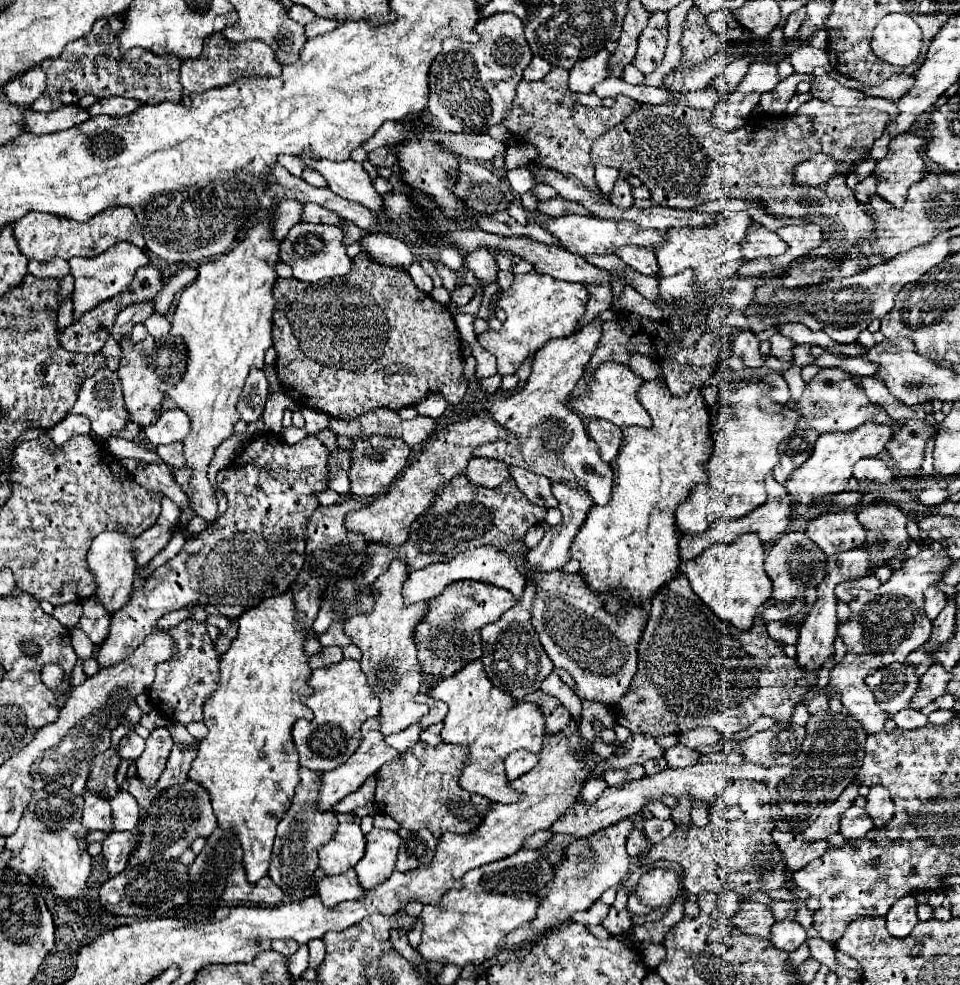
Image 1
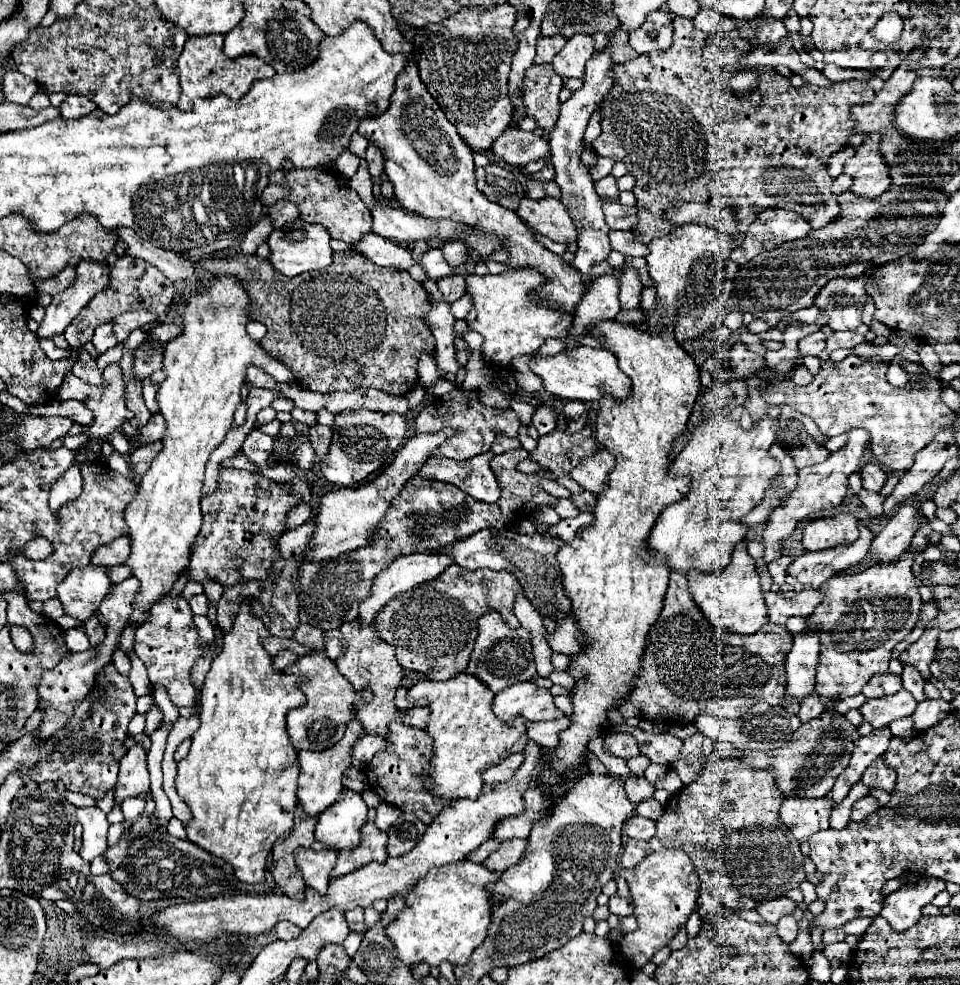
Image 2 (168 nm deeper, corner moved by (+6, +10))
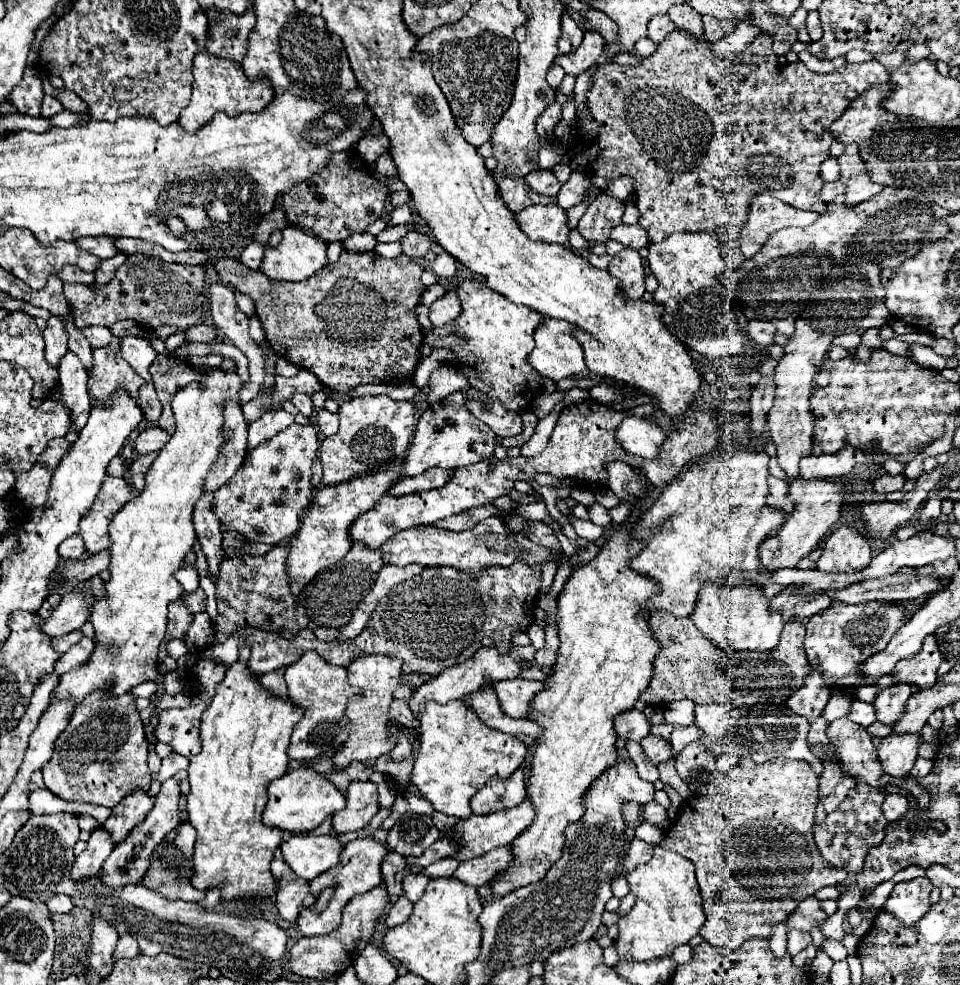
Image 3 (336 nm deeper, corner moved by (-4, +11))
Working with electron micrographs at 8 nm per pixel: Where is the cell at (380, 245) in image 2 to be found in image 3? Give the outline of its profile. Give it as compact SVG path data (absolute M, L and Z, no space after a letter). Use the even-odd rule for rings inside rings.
M438 251L438 257L434 261L426 261L424 257L412 257L412 261L428 271L434 271L438 277L454 277L458 271L458 261L446 251Z

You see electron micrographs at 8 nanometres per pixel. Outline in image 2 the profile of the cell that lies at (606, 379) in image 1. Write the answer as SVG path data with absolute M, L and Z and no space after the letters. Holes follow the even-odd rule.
M578 346L574 352L560 352L554 356L534 356L530 360L530 370L542 378L544 388L550 394L556 394L566 400L596 402L604 394L612 394L614 398L626 398L630 394L630 380L618 368L616 356L604 348Z

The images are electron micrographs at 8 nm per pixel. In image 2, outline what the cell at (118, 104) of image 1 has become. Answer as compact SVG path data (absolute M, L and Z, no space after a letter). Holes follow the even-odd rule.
M70 94L66 96L66 100L58 106L60 116L62 118L80 118L90 114L92 110L96 110L96 106L92 104L92 100L86 100L86 96L78 96L78 94Z

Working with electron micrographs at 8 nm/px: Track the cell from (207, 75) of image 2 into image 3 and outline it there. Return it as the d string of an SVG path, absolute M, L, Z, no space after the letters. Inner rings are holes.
M202 51L194 57L192 75L194 75L192 99L190 99L190 105L180 113L180 119L178 119L178 123L186 131L196 131L204 123L208 123L216 111L224 111L228 115L240 115L244 111L250 111L250 113L262 111L274 97L274 89L268 79L250 81L244 75L240 63L224 59L224 57L216 57L208 51Z

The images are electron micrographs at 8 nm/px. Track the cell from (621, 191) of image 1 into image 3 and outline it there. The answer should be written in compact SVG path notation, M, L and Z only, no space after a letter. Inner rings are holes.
M602 191L590 203L590 207L586 209L586 213L580 219L576 229L588 241L588 247L592 247L594 243L606 243L608 241L608 231L612 227L620 225L622 213L624 213L624 201L620 201L620 199Z

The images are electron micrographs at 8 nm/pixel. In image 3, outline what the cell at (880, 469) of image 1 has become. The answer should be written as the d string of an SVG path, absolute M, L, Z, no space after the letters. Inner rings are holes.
M880 475L874 479L874 491L878 493L888 493L888 491L898 491L904 485L904 477L902 475Z

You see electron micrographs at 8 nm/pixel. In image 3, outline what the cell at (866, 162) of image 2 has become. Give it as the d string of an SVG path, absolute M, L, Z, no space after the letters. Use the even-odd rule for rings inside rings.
M856 143L848 145L846 153L840 155L838 161L840 161L840 181L844 181L848 187L844 203L858 205L858 203L862 203L862 201L884 191L884 187L874 183L870 173L866 171Z

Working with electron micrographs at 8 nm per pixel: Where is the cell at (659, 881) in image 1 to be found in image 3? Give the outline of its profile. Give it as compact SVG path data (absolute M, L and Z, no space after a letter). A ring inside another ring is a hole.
M654 847L652 859L646 865L638 865L634 871L630 871L626 879L628 879L630 891L636 895L636 905L618 921L620 935L616 939L616 947L622 961L650 961L658 957L668 957L674 953L678 945L688 943L692 937L700 933L704 925L702 899L696 883L696 869L686 857L674 851L668 851L664 847Z

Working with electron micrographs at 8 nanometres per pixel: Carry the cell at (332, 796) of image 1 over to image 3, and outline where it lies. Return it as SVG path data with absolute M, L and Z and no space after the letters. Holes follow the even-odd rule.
M306 765L288 771L286 775L274 779L268 785L268 803L262 819L266 825L280 827L282 831L310 831L324 823L326 817L342 811L344 807L346 807L344 793L338 791L324 775Z

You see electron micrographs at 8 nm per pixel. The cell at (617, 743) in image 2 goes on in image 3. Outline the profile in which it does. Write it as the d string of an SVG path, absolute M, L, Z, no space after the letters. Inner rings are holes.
M626 711L624 715L616 717L616 723L614 723L614 729L616 729L616 735L624 741L636 741L640 743L646 735L650 735L650 723L646 719L644 713L640 711Z

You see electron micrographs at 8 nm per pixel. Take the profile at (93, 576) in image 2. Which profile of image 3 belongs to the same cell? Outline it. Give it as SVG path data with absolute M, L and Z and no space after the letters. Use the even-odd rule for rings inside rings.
M68 591L62 595L62 603L52 611L44 623L44 633L50 637L80 629L90 617L86 595L82 591Z

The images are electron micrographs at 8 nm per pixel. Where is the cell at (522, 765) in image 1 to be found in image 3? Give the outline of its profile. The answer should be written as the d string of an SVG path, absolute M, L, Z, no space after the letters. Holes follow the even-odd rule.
M520 765L510 777L498 779L492 777L474 797L472 797L472 813L484 815L492 811L502 811L518 805L526 797L524 785L524 765Z

